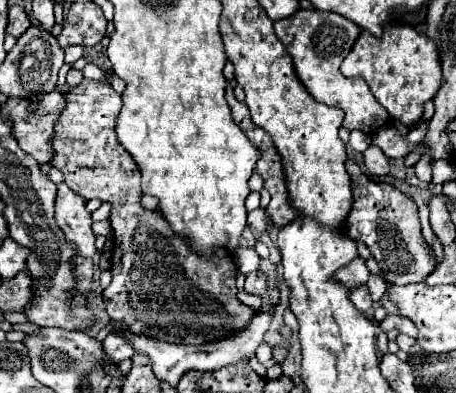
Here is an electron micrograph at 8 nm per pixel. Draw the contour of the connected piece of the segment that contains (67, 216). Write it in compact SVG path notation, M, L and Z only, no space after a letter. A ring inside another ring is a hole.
M65 183L57 185L55 221L63 229L69 243L77 245L77 255L95 257L95 235L91 231L91 213L87 211L87 199L71 191Z

